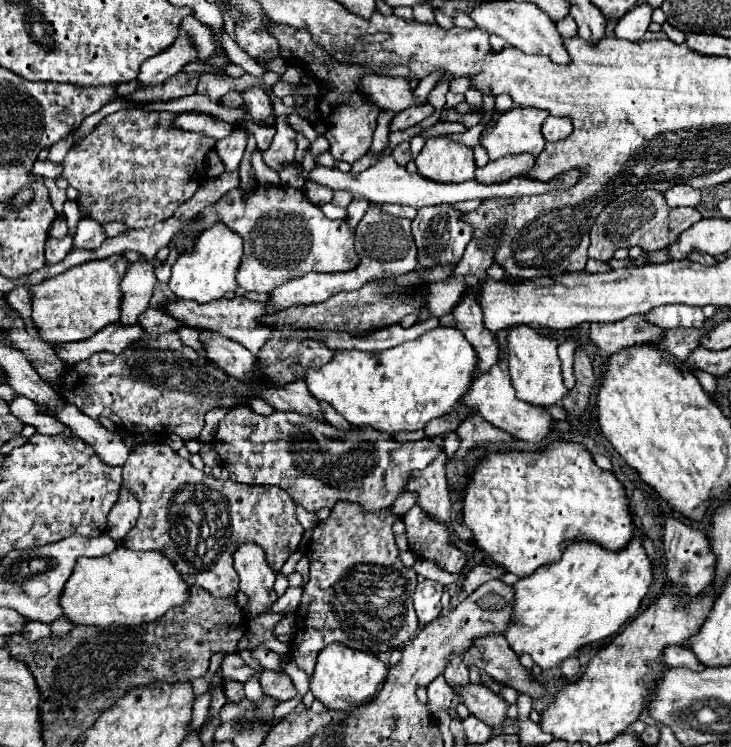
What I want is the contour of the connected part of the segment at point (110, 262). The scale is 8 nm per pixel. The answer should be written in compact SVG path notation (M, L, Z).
M120 255L96 259L70 267L68 271L32 287L32 319L46 343L82 341L102 327L120 321L122 291L120 281L126 275L130 261Z

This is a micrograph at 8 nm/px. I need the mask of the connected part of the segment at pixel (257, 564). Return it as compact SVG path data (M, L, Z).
M242 543L234 553L234 569L240 577L240 589L248 595L246 615L252 619L278 599L274 593L276 573L266 563L266 553L256 543Z

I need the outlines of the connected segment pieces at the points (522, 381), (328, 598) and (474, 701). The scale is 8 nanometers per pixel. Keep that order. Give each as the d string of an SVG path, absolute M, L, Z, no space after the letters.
M514 325L514 327L508 327L506 343L508 343L510 379L518 399L538 407L560 403L562 395L566 395L568 389L562 381L562 367L560 367L560 357L556 353L558 349L556 339L544 333L542 329L534 329L530 325Z
M338 501L334 509L330 511L330 517L312 533L310 539L310 579L304 585L302 603L296 611L298 619L298 631L294 633L294 639L290 643L290 655L298 663L302 671L312 675L316 655L326 645L340 641L346 647L368 651L368 653L386 653L394 647L406 645L418 631L418 615L412 605L412 595L416 589L416 573L412 569L406 569L400 561L400 551L394 541L392 525L400 517L392 511L378 511L378 513L366 513L358 503Z
M466 685L462 689L456 691L462 699L462 703L470 709L470 713L474 717L478 717L480 721L484 721L488 727L492 729L502 729L506 723L506 709L508 703L496 695L494 691L490 691L484 685Z

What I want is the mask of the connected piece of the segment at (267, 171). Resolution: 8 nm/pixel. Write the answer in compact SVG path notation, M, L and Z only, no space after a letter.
M260 153L252 155L252 169L254 169L256 181L258 181L260 187L278 187L278 185L282 185L280 175L274 173L270 167L266 167L266 163L264 163Z

